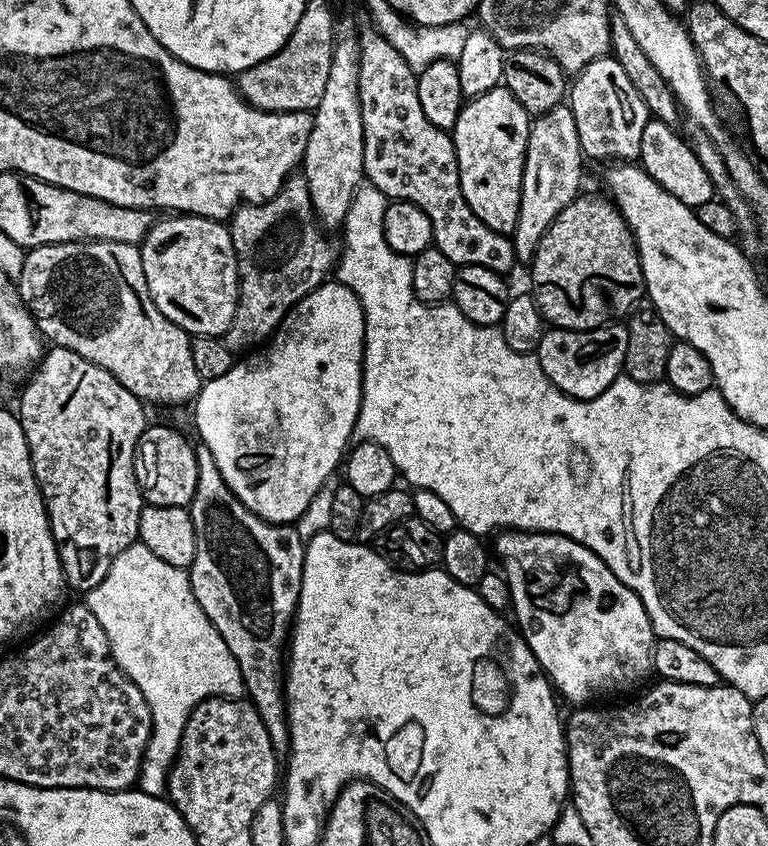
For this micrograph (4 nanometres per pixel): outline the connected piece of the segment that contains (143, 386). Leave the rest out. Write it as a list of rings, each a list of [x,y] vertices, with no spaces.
[[[79,240],[65,244],[47,244],[29,248],[24,253],[18,277],[20,299],[36,319],[36,327],[45,341],[58,348],[74,350],[82,358],[102,366],[130,394],[152,404],[184,404],[199,396],[202,381],[194,370],[189,333],[170,322],[154,306],[142,274],[142,258],[137,245],[105,240]]]

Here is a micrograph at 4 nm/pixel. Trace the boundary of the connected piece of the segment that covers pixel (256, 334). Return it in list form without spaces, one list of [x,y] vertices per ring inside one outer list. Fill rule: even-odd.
[[[300,174],[289,176],[278,190],[278,194],[274,194],[274,198],[270,198],[266,202],[261,204],[241,203],[230,217],[230,231],[234,242],[234,254],[238,262],[238,274],[240,275],[240,297],[234,314],[234,322],[225,330],[222,339],[224,345],[231,352],[244,354],[263,345],[280,327],[289,310],[299,300],[306,298],[306,294],[313,292],[333,275],[338,263],[338,248],[337,245],[335,248],[324,237],[326,235],[325,229],[316,219],[316,212],[310,202],[308,183]]]

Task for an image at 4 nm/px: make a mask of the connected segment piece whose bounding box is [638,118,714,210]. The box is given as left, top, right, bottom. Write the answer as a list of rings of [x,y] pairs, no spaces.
[[[650,118],[646,122],[646,130],[642,130],[642,146],[638,163],[640,167],[666,190],[666,194],[674,194],[678,202],[686,207],[695,209],[702,206],[702,202],[710,202],[714,199],[714,189],[710,182],[710,174],[706,174],[706,166],[698,162],[698,154],[694,154],[691,143],[684,140],[676,133],[677,129],[671,124],[661,120]]]

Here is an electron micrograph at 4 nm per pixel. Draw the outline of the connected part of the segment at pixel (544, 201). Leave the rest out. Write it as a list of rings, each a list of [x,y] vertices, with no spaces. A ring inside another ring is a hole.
[[[567,103],[557,104],[531,121],[524,155],[518,222],[510,233],[517,261],[530,262],[534,258],[538,242],[542,242],[546,230],[554,226],[554,218],[558,218],[558,214],[562,214],[562,210],[581,195],[580,171],[584,164],[586,157],[580,151],[578,126]]]

